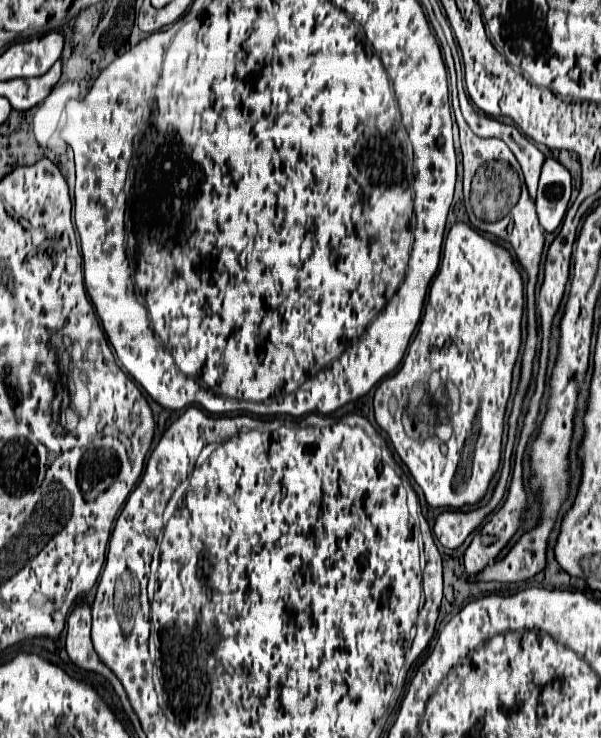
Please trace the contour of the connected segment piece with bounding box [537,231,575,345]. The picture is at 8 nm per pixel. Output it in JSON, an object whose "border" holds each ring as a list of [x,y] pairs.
{"border":[[[561,231],[557,239],[551,243],[545,263],[545,281],[539,291],[537,309],[541,315],[541,333],[545,345],[551,337],[551,323],[553,317],[561,305],[561,299],[565,295],[565,285],[569,281],[569,265],[571,265],[571,251],[575,241],[561,241]]]}

